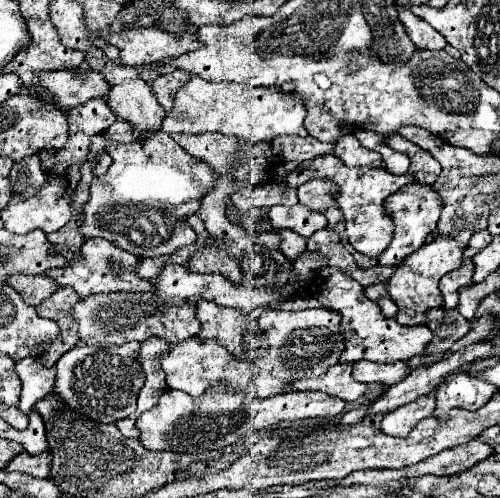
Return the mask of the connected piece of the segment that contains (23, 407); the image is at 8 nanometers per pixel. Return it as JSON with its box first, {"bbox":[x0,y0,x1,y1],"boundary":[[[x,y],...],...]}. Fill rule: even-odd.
{"bbox":[16,357,56,415],"boundary":[[[26,357],[16,363],[16,373],[22,379],[20,411],[24,415],[30,415],[34,403],[52,391],[56,379],[56,367],[48,369],[38,359]]]}

